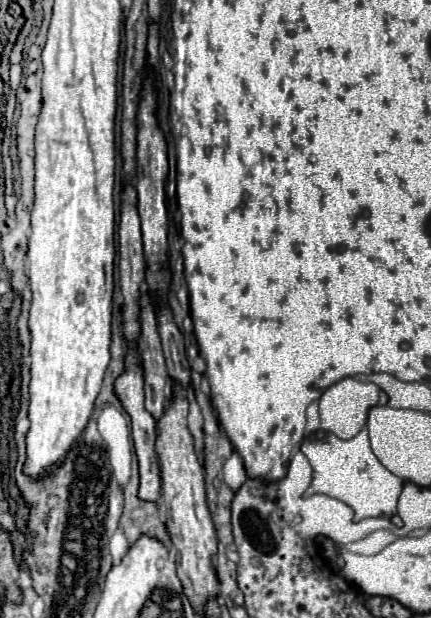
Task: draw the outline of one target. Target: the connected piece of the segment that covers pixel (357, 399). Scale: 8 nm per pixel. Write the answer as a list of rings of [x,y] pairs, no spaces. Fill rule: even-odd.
[[[343,378],[339,380],[343,384],[333,384],[329,386],[321,400],[319,400],[319,414],[321,414],[321,428],[313,434],[313,436],[327,436],[327,434],[335,434],[337,438],[353,438],[363,424],[367,422],[367,414],[369,408],[377,404],[379,400],[379,388],[373,382],[359,382],[355,378]]]

